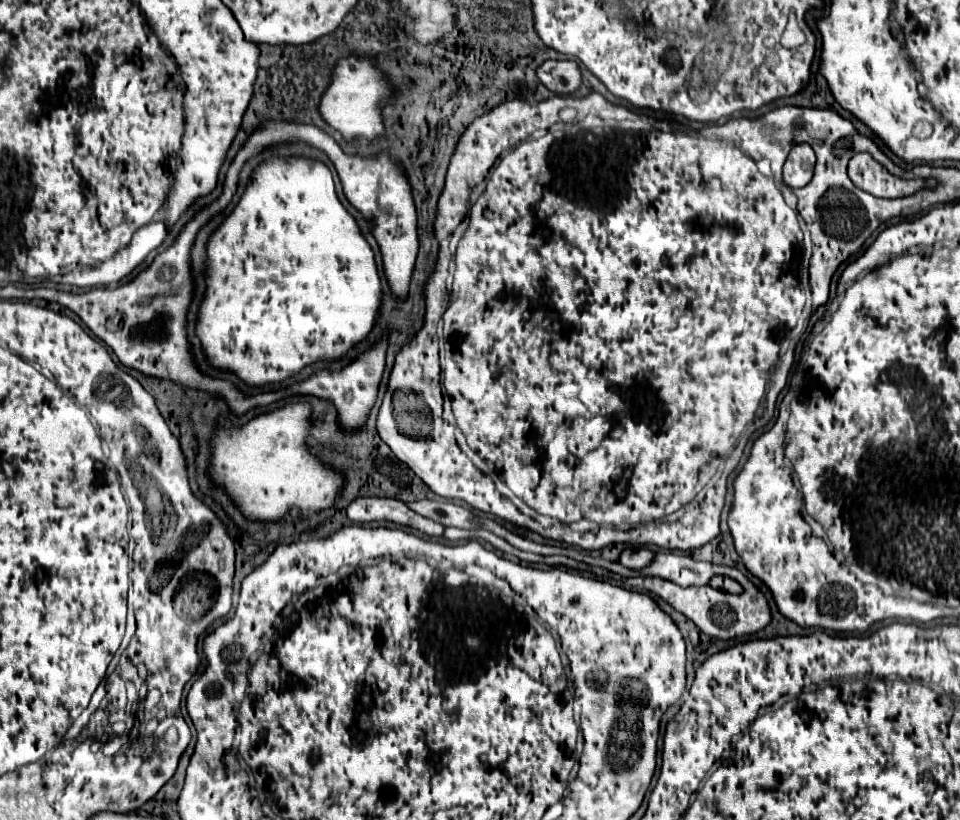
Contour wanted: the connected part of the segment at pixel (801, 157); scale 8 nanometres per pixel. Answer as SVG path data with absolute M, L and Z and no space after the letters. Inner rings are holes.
M796 144L784 164L784 182L792 188L800 188L812 180L812 148L808 144Z

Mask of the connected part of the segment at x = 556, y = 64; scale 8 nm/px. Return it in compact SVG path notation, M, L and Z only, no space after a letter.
M546 60L538 68L538 78L556 94L572 94L582 84L582 72L574 60Z

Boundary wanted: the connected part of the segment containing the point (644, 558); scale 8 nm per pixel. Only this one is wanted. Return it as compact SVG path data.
M626 548L620 556L620 564L628 566L628 568L634 568L634 570L642 570L646 566L650 566L650 562L654 560L654 552L646 550L646 548L640 548L640 550L634 550L634 548Z

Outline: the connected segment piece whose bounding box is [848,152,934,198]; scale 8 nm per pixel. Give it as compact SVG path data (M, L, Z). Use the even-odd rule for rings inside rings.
M866 152L850 158L848 176L858 188L878 198L902 198L914 194L918 188L934 186L934 180L902 180L890 176L890 172L886 172L886 168Z

